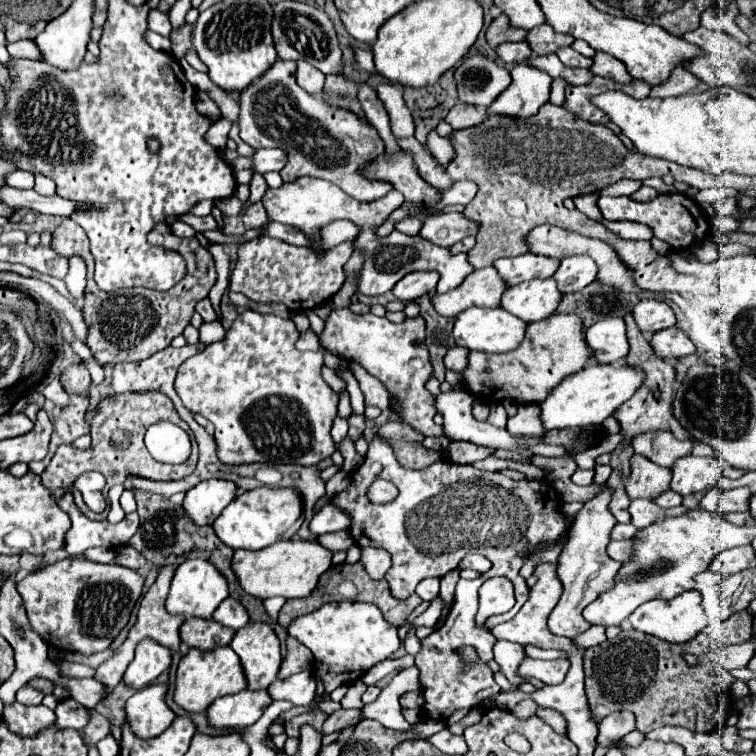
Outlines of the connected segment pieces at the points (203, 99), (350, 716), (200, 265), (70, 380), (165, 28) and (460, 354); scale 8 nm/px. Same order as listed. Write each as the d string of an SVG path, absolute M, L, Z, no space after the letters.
M198 91L198 105L196 105L196 109L202 113L202 115L208 115L208 117L216 117L216 119L222 119L222 113L220 113L220 109L212 103L212 99L206 95L206 93L202 93L202 91Z
M338 709L332 715L328 715L328 719L324 721L324 735L356 725L360 719L362 719L360 709Z
M64 219L62 225L52 232L52 247L63 257L78 255L83 258L87 266L86 293L84 293L84 321L88 325L88 337L86 345L90 347L94 359L104 363L120 363L120 361L138 361L138 353L142 353L144 345L150 345L150 353L158 353L166 349L174 337L182 335L184 327L190 323L194 315L194 307L198 301L206 299L210 289L216 283L216 269L214 259L208 253L206 247L200 245L196 237L176 237L170 231L170 225L154 225L154 229L148 233L148 243L162 245L166 249L178 251L182 257L186 257L188 273L186 277L176 283L170 291L152 291L152 289L120 289L114 293L106 293L96 287L94 276L94 257L90 252L90 241L86 237L86 231L74 223L72 219Z
M68 365L60 375L60 383L70 395L90 397L90 373L86 365Z
M151 9L147 22L148 29L170 38L172 26L167 14L160 12L158 9Z
M452 347L448 353L446 353L446 357L444 357L444 365L446 365L446 369L452 369L452 371L464 371L466 369L466 365L468 365L468 349L464 349L464 347Z

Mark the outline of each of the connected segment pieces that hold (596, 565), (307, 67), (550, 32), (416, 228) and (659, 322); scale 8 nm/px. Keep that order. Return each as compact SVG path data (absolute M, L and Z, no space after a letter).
M606 483L602 485L598 497L590 499L584 503L584 507L578 511L576 521L570 529L570 539L566 543L566 547L562 549L560 557L558 557L558 577L562 581L564 593L558 601L558 605L554 607L554 611L550 613L550 631L558 633L562 637L576 637L582 631L586 631L590 627L590 623L582 617L582 611L586 605L590 605L594 599L598 599L598 595L610 591L614 587L614 579L622 567L622 563L614 561L608 557L606 547L612 541L612 529L616 527L616 517L610 513L610 499L612 499L614 489Z
M296 61L296 65L298 65L298 71L296 71L298 85L312 95L320 93L324 87L324 73L318 73L318 69L314 69L308 61Z
M542 23L528 31L526 41L534 55L550 55L550 53L556 53L558 47L572 45L574 37L570 37L566 33L556 33L548 23Z
M406 218L396 223L395 229L407 235L415 236L419 234L422 225L423 222L418 218Z
M642 299L632 309L632 315L634 315L638 329L646 335L668 329L676 323L676 317L674 317L670 305L664 301L656 301L656 299Z

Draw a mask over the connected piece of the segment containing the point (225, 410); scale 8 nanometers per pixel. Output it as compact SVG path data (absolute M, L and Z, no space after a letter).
M246 309L244 313L240 313L236 317L236 321L232 323L232 327L226 331L226 337L210 343L202 353L186 359L186 363L180 365L178 375L176 375L176 393L180 395L182 403L186 409L190 409L192 413L198 413L202 417L206 417L214 427L216 427L216 445L218 445L218 459L224 465L246 465L246 463L268 463L268 465L280 465L280 463L292 463L292 465L318 465L322 459L332 457L338 447L334 445L334 439L330 437L330 427L332 427L332 419L338 413L336 405L338 405L338 393L332 391L332 387L322 379L320 369L324 365L322 361L322 353L302 353L296 349L296 341L300 337L300 331L296 329L292 319L282 319L278 315L262 315L256 311Z

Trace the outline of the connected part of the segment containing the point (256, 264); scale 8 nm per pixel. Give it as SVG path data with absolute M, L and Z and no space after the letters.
M256 237L238 247L238 259L236 259L236 265L234 265L232 277L230 277L230 291L244 293L246 297L250 297L252 301L258 301L258 303L284 303L292 313L310 311L310 309L326 303L344 285L342 267L350 259L350 255L352 255L352 241L340 243L334 249L326 251L324 259L316 259L312 249L308 249L308 247L288 245L288 243L272 239L272 237Z

